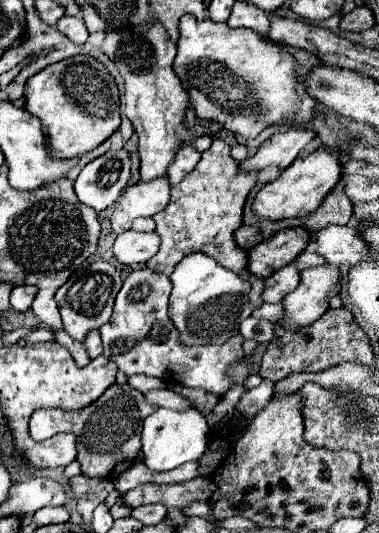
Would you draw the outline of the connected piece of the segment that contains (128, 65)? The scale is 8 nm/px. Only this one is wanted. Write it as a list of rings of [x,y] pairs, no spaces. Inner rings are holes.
[[[160,24],[150,28],[130,28],[124,32],[108,32],[102,44],[102,52],[116,62],[126,86],[126,116],[138,134],[140,154],[140,182],[162,178],[168,166],[174,162],[176,152],[182,148],[178,128],[184,124],[184,110],[188,106],[186,90],[180,86],[178,76],[172,70],[176,58],[176,46],[166,40]]]

